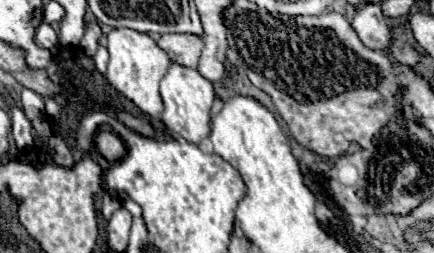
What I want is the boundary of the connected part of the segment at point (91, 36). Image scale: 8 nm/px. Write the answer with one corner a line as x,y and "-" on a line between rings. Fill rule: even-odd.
90,22
86,28
88,28
88,30
86,30
84,38
80,40
80,46
84,48
84,52
86,52
88,56
94,56
96,50
98,50
100,38
102,38
102,28
100,28
98,22

